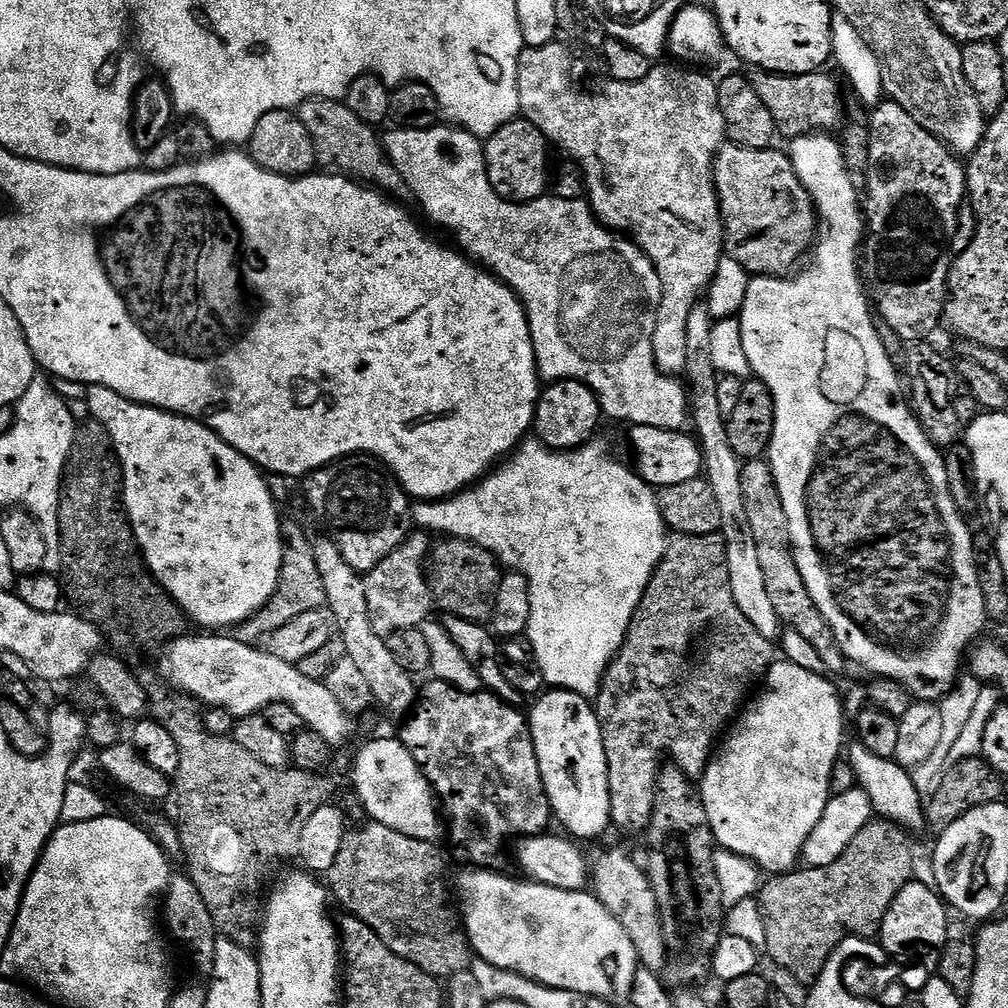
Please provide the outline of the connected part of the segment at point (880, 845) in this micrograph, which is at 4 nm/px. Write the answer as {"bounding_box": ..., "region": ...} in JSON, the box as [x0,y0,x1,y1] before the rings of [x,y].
{"bounding_box":[758,818,916,986],"region":[[[873,818],[866,826],[862,826],[862,830],[858,830],[854,842],[850,842],[850,846],[846,846],[846,850],[842,850],[842,858],[830,862],[830,866],[818,866],[817,868],[800,866],[791,872],[782,872],[765,879],[758,893],[758,903],[762,914],[762,922],[766,922],[766,955],[773,960],[771,963],[775,967],[790,970],[790,974],[794,974],[794,978],[798,978],[800,984],[811,986],[816,983],[816,979],[822,974],[826,962],[832,957],[834,950],[843,940],[848,940],[851,936],[860,936],[864,940],[879,937],[882,918],[886,918],[886,910],[890,910],[890,902],[894,902],[894,898],[898,898],[898,890],[902,890],[902,886],[911,884],[914,880],[912,871],[916,868],[916,860],[912,857],[912,840],[908,836],[911,836],[909,829],[901,828],[894,821]]]}

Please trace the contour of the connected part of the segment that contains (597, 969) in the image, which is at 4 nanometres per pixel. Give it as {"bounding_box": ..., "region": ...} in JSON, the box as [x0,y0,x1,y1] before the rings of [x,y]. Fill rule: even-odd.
{"bounding_box":[454,870,638,1006],"region":[[[472,870],[476,872],[464,872],[457,878],[456,884],[454,880],[454,888],[460,891],[459,911],[462,913],[462,923],[464,931],[468,933],[469,945],[479,959],[485,960],[490,966],[500,967],[504,971],[513,972],[516,975],[524,976],[526,979],[535,980],[537,984],[544,984],[546,987],[557,988],[560,991],[568,991],[580,998],[592,997],[597,1001],[607,1001],[612,1006],[617,1006],[623,1002],[631,1001],[632,987],[634,986],[634,978],[636,977],[636,969],[638,961],[636,951],[634,950],[634,942],[630,942],[630,938],[626,934],[626,930],[622,930],[622,926],[614,917],[606,910],[606,906],[602,906],[602,902],[591,891],[571,892],[570,890],[558,890],[551,888],[539,882],[533,882],[527,878],[519,878],[520,880],[511,880],[508,876],[499,876],[498,873],[492,872],[496,870]]]}

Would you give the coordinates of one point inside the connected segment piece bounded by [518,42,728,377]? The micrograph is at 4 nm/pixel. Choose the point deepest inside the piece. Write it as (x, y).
(646, 149)

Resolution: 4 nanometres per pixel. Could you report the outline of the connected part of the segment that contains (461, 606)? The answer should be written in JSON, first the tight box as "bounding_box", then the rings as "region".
{"bounding_box":[430,538,502,622],"region":[[[444,538],[430,552],[430,587],[432,599],[441,613],[484,622],[489,619],[496,605],[496,593],[500,590],[502,565],[490,554],[469,540]]]}

